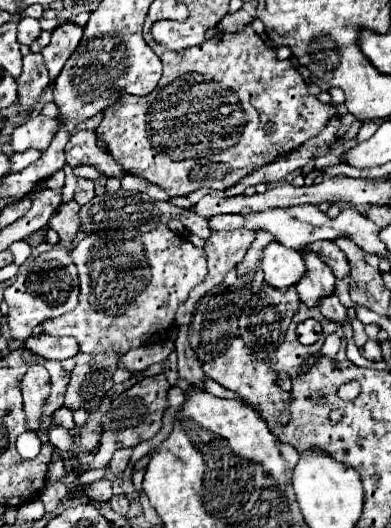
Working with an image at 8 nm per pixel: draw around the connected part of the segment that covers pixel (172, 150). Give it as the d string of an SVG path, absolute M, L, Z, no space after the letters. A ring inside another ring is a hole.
M246 25L244 29L240 29L236 33L218 33L214 39L204 41L204 45L188 47L184 51L162 51L160 59L164 63L164 75L162 75L162 79L158 83L158 89L154 89L146 97L134 97L131 94L124 94L122 97L118 97L102 113L102 123L98 125L96 135L98 135L100 141L106 143L108 153L114 157L114 161L118 161L122 165L124 173L142 177L142 179L162 187L170 197L172 195L188 195L188 193L198 191L202 187L208 187L208 189L228 189L228 187L236 185L238 181L242 181L248 173L256 171L258 167L276 161L278 157L282 157L282 155L290 153L292 149L300 147L304 141L316 137L326 127L330 117L334 117L338 113L334 105L324 105L316 97L310 97L310 93L308 93L308 89L304 85L304 79L302 79L300 71L294 67L292 59L278 59L276 51L266 41L262 41L260 35L250 25Z

